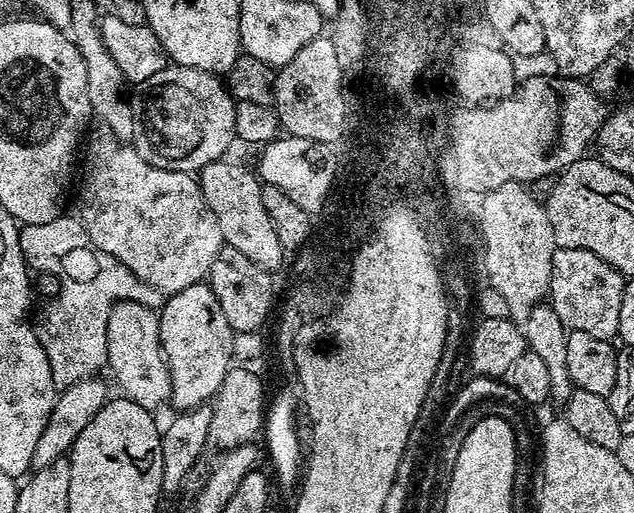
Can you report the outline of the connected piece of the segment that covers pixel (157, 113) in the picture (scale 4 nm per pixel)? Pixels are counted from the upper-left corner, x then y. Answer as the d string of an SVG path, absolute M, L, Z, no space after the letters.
M177 63L165 65L133 89L130 102L135 116L132 147L147 164L160 169L198 172L210 161L221 159L238 136L237 101L215 73Z

